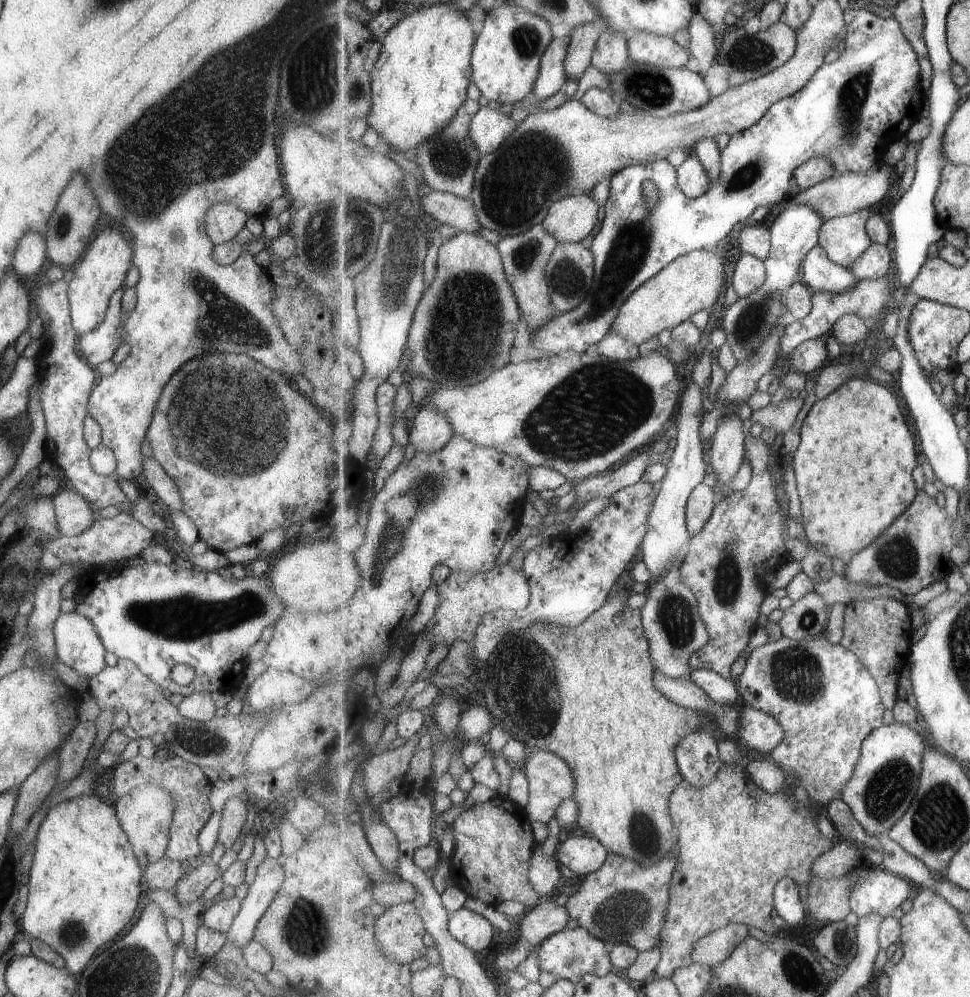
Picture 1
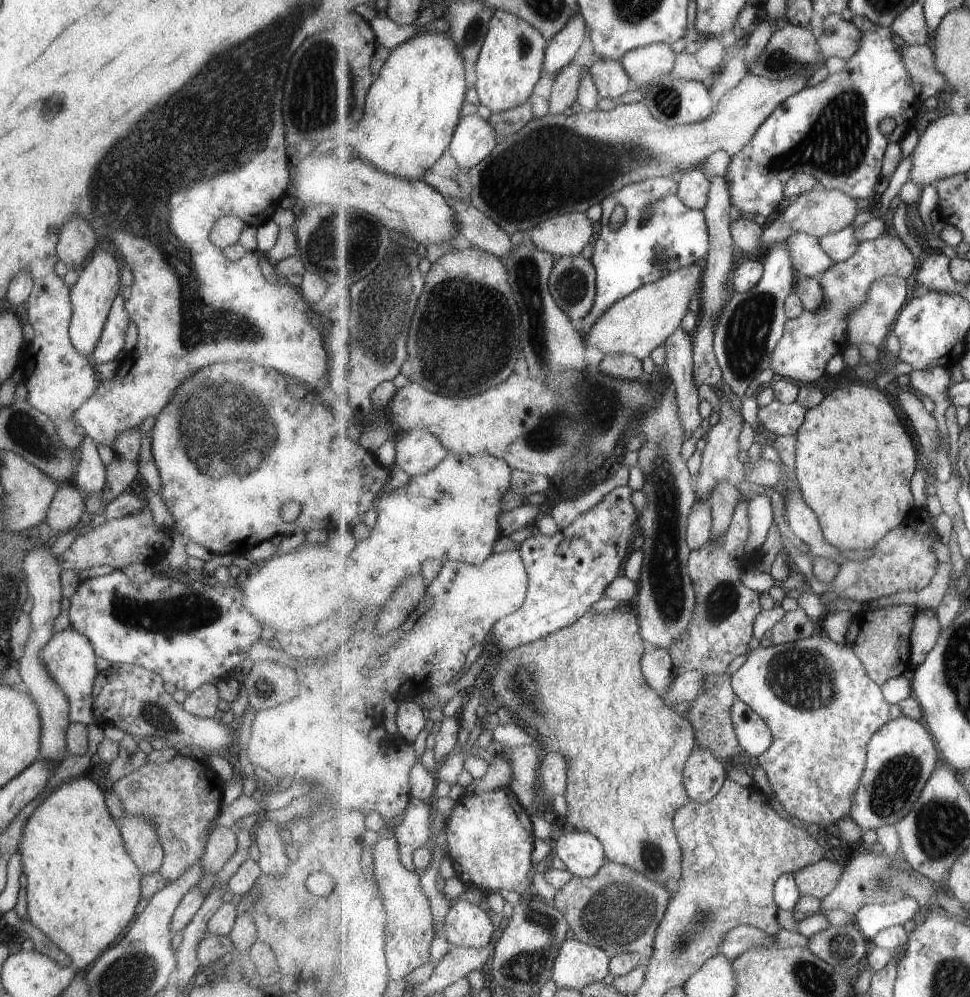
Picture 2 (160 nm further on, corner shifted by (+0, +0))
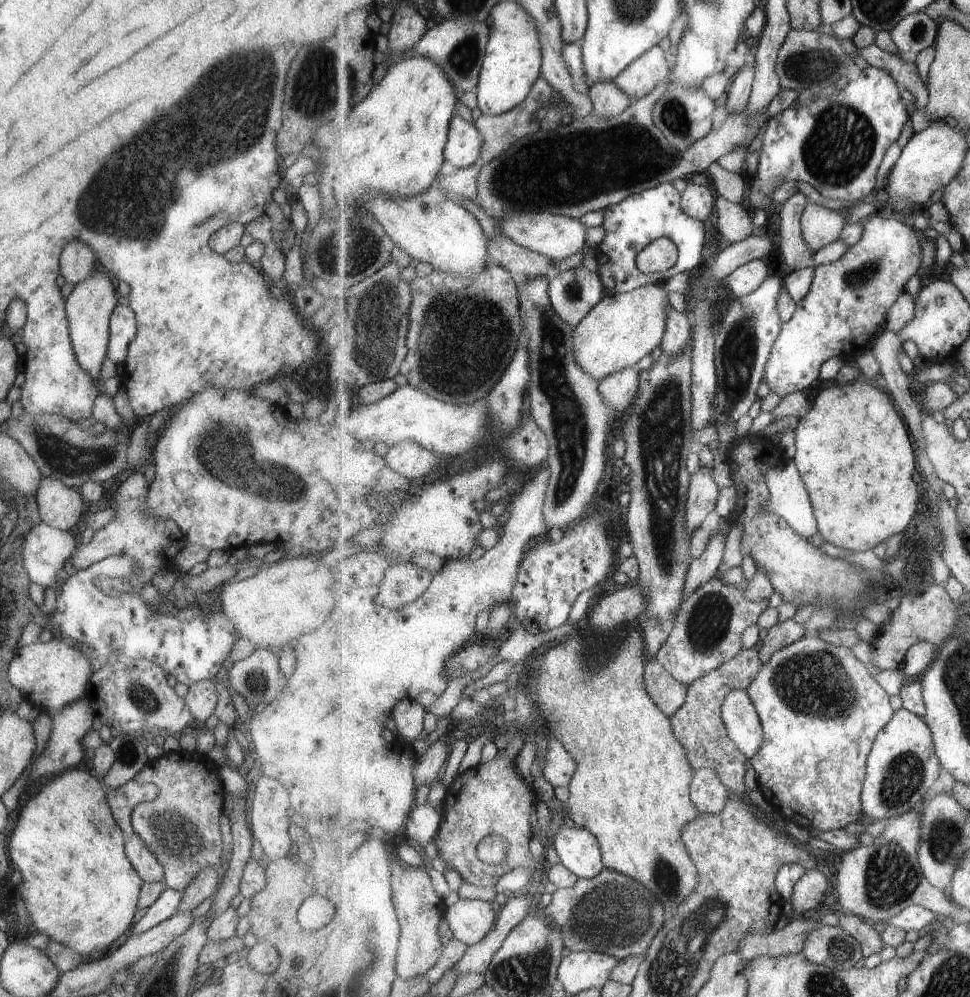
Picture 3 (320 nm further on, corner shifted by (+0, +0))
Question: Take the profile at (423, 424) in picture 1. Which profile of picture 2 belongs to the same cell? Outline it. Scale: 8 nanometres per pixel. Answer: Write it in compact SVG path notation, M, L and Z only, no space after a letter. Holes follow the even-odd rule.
M413 429L406 434L398 435L395 438L396 459L395 466L399 466L406 474L407 477L414 477L422 475L433 470L438 464L441 464L448 451L440 438L427 429Z

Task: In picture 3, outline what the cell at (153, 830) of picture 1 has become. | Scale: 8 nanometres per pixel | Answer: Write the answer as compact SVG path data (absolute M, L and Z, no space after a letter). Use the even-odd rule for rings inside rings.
M137 833L124 836L124 853L143 883L156 883L164 877L162 866Z

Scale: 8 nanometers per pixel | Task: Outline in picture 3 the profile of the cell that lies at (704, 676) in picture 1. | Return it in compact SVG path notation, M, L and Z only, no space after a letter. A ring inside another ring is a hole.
M658 660L647 662L645 682L648 693L669 718L685 704L687 685L676 679Z

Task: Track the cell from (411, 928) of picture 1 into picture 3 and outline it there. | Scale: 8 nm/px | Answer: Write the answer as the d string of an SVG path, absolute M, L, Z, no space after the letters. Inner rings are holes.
M395 853L391 855L391 858L393 900L402 926L396 956L397 974L403 980L409 980L427 974L437 964L443 950L443 942L439 938L439 924L449 906L437 894L432 876L430 872L424 870L424 867L409 868L397 858Z

